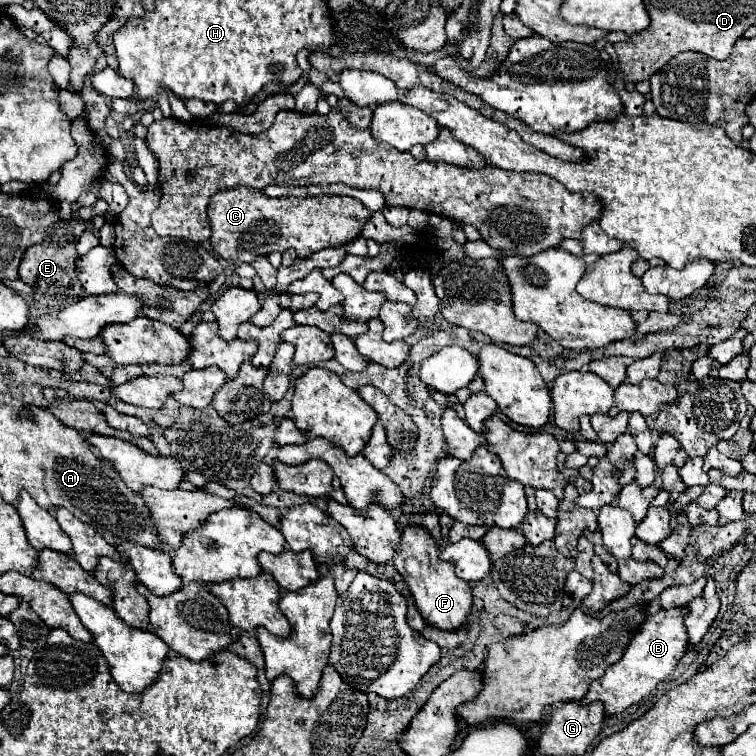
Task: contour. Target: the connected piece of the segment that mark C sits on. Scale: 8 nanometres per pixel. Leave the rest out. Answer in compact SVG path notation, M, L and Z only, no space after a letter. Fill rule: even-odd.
M234 188L222 190L212 196L208 204L210 218L210 244L214 252L238 266L242 262L252 264L258 256L270 252L286 252L294 248L298 258L328 248L344 246L360 236L364 222L370 218L370 210L362 202L348 196L316 196L316 198L268 198L262 190Z

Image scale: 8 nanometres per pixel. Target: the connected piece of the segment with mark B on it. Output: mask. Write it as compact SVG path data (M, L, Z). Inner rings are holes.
M686 608L660 610L642 624L640 632L630 642L622 660L608 666L606 674L600 680L590 684L588 694L580 700L580 704L590 704L594 700L604 702L606 714L618 714L624 708L646 698L666 676L670 676L682 656L688 652L688 630L684 628L684 612Z

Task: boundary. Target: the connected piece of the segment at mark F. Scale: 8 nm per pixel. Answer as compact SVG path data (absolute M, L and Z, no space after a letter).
M408 524L402 528L400 544L396 556L392 558L396 570L406 580L416 608L426 618L428 624L438 626L442 630L456 630L468 622L470 608L472 608L472 588L468 582L460 580L454 574L452 564L440 560L440 548L430 532L418 524Z

